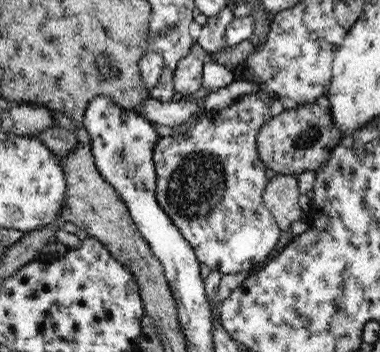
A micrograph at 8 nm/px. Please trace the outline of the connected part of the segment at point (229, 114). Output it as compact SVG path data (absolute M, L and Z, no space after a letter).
M243 94L227 108L217 110L215 117L205 118L184 134L160 137L155 147L157 189L156 198L161 209L169 214L184 237L196 248L196 257L210 270L219 271L223 276L235 274L241 269L251 271L253 265L263 263L281 239L276 217L261 203L267 177L264 160L259 152L259 133L272 118L271 108L267 111L259 94Z

